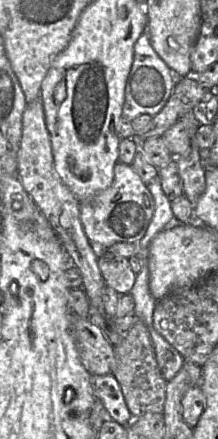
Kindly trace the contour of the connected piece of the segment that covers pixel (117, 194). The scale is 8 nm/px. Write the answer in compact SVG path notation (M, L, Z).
M117 162L114 166L114 179L109 188L79 202L80 218L85 234L91 246L97 246L98 250L105 250L107 247L119 242L137 244L148 229L153 217L154 207L154 199L148 186L141 180L131 165L120 162Z

